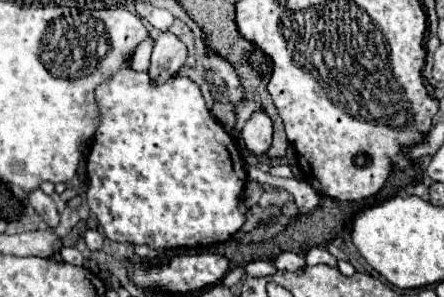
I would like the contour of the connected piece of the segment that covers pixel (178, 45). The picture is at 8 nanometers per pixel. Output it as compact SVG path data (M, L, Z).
M160 33L156 37L156 45L150 61L150 77L152 83L164 83L170 75L176 75L188 57L188 49L180 37L172 33Z

